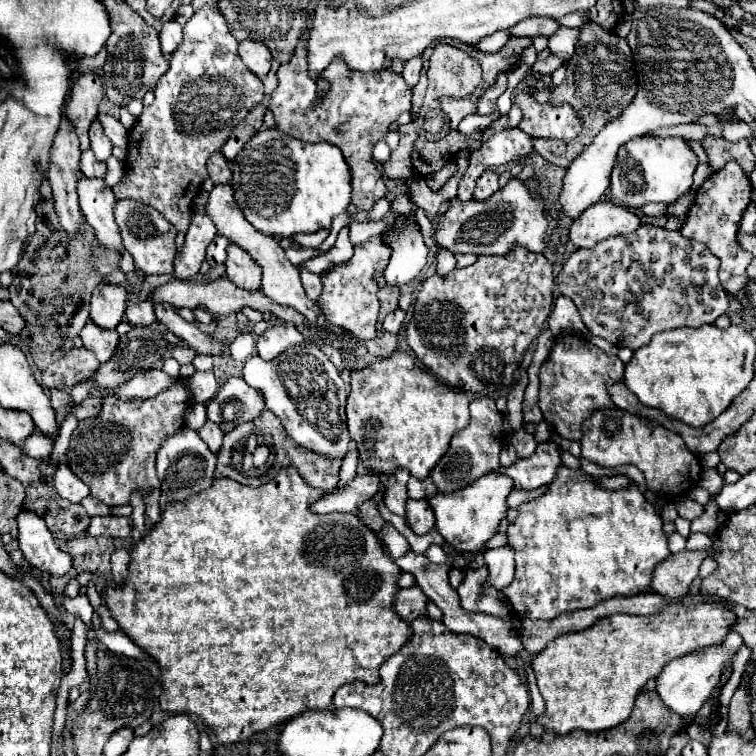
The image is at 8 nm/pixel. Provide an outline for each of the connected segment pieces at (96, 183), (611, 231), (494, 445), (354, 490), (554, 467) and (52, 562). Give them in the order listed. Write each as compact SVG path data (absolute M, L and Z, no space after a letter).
M82 178L78 182L78 196L80 196L80 208L86 216L86 222L94 228L94 234L98 242L124 256L124 244L122 236L118 232L118 224L114 220L114 204L116 196L112 188L98 178Z
M598 202L592 204L590 208L586 208L586 212L582 212L582 216L578 216L572 226L570 226L570 242L576 248L594 248L598 242L610 238L610 236L618 236L618 234L630 234L640 226L640 218L630 212L626 206L614 204L614 202Z
M476 398L470 402L470 424L452 436L448 452L440 458L440 462L430 472L438 492L456 492L458 488L466 488L476 478L486 472L498 472L500 464L500 450L502 450L502 414L496 408L494 398Z
M366 474L366 476L356 476L346 488L334 490L326 494L324 498L316 500L310 510L318 514L328 514L328 512L358 512L360 504L374 498L376 492L380 490L380 478L376 474Z
M548 440L538 444L536 452L530 458L516 460L512 466L502 468L500 474L506 474L514 480L518 490L534 490L544 484L550 484L562 466L562 448L558 442Z
M22 510L16 516L18 522L18 542L20 550L26 556L28 564L32 568L38 568L48 574L66 574L72 566L70 554L62 552L52 532L46 528L46 522L40 516L34 516L34 512Z

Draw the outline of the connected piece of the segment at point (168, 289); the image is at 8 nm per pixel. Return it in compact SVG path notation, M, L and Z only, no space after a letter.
M226 276L214 280L214 282L198 282L198 280L170 280L168 284L156 288L154 300L162 300L162 302L168 302L168 304L174 304L176 308L198 308L198 306L204 306L208 308L214 316L220 316L220 314L232 314L232 312L238 312L242 306L252 306L260 312L268 312L268 314L276 314L278 318L286 320L286 322L294 322L296 326L304 326L306 320L300 316L300 312L296 312L294 308L288 308L288 306L280 306L280 304L274 304L270 298L266 298L262 294L262 290L256 290L256 292L246 292L242 288L238 288L236 284L232 284Z

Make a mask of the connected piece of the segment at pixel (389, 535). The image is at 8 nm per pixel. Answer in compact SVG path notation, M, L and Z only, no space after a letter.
M384 524L384 526L382 526L382 532L378 532L378 534L380 534L384 546L388 548L388 552L390 552L394 558L400 558L400 556L404 556L404 554L410 550L406 538L404 538L392 524Z

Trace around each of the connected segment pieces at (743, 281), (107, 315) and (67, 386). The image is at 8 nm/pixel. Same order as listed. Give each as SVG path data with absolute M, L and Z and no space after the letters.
M730 160L720 172L710 174L708 180L698 188L696 198L694 198L694 208L690 208L690 212L686 216L686 222L684 222L682 230L680 230L688 238L704 242L708 246L708 250L714 256L718 256L718 260L722 260L720 262L720 272L718 272L722 288L730 296L736 296L736 298L742 298L742 294L746 290L746 284L748 284L746 274L744 272L738 274L734 264L750 260L750 254L746 250L742 250L738 240L736 240L738 222L742 218L742 212L752 202L750 196L752 196L752 182L750 182L750 178L744 174L744 170L740 168L738 162Z
M100 284L92 292L90 320L100 328L116 328L124 318L126 310L126 288L116 284Z
M72 348L64 358L50 364L42 372L42 386L70 392L78 382L90 378L98 370L100 362L86 348Z

